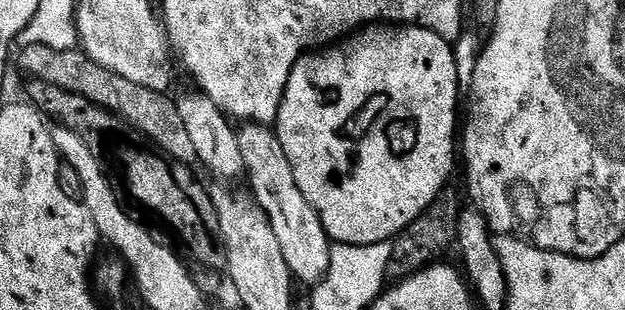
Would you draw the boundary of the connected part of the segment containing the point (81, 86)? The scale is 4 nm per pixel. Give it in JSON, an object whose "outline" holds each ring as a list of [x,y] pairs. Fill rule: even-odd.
{"outline":[[[24,45],[18,50],[19,65],[34,80],[53,83],[63,90],[79,94],[89,99],[97,106],[110,110],[122,117],[143,134],[147,135],[166,156],[183,164],[196,164],[196,151],[182,122],[178,104],[164,92],[145,88],[130,79],[103,68],[95,63],[81,49],[71,51],[57,51],[53,47],[44,45]]]}

